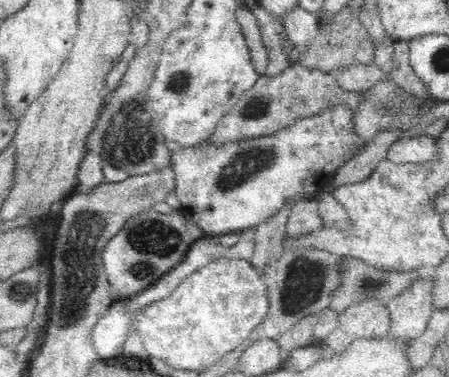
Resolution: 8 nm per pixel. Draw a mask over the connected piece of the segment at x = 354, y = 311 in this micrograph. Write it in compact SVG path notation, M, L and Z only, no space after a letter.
M376 298L351 304L338 315L337 328L327 338L327 346L341 354L357 338L387 338L389 310Z

